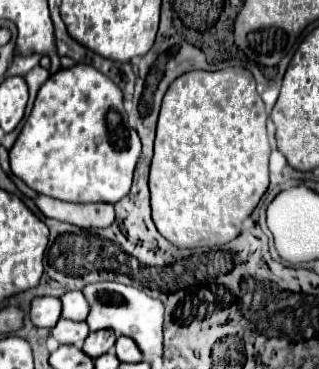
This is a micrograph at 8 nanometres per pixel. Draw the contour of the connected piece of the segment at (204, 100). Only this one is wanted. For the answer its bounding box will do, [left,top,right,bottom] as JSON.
[149,68,269,248]

